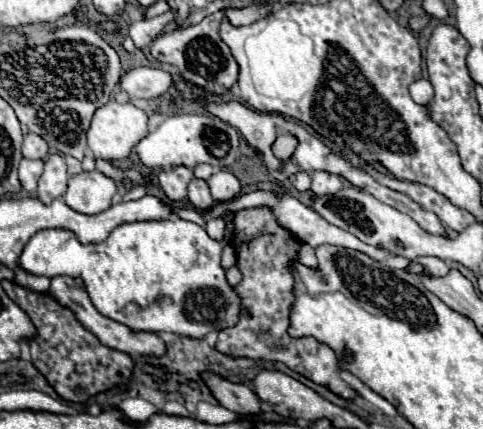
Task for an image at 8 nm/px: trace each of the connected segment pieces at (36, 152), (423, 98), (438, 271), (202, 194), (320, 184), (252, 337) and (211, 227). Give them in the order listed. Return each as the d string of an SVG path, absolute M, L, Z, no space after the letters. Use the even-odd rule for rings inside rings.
M28 132L24 136L24 144L22 144L22 156L24 158L40 158L44 160L48 156L48 144L38 136Z
M420 78L420 80L417 80L415 83L411 84L409 92L412 99L421 105L426 105L430 102L434 95L431 83L425 78Z
M420 256L418 262L424 264L424 268L426 268L426 272L428 272L430 276L444 276L444 274L448 274L448 270L450 270L450 266L448 266L444 260L436 258L436 256Z
M192 178L188 184L188 200L198 208L198 210L206 210L212 206L212 196L208 190L208 184L200 178Z
M312 172L312 192L316 196L326 196L326 194L334 194L338 192L344 184L342 184L342 178L338 174L330 174L330 172Z
M268 208L240 210L236 212L234 224L236 224L234 246L238 250L238 268L244 274L236 290L242 296L242 306L250 310L252 316L246 316L242 312L240 322L234 328L222 330L216 350L228 356L246 356L246 358L258 358L258 360L284 362L290 370L304 374L308 380L316 384L328 386L338 396L354 398L356 396L354 388L348 386L344 380L340 380L336 356L326 344L320 344L314 338L296 340L296 338L290 338L286 332L288 312L294 302L294 294L292 294L294 278L292 278L290 266L296 260L296 254L300 248L300 244L296 242L296 236L284 230ZM246 238L248 238L248 246L244 246Z
M214 218L214 220L210 220L210 222L208 222L208 236L214 238L214 240L222 240L222 236L224 236L224 226L226 226L224 218Z

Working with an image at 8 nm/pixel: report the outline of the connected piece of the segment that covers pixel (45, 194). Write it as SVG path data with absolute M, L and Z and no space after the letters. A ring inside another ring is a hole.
M50 154L44 162L44 172L38 180L38 200L42 204L50 204L54 198L60 198L66 192L68 172L66 162L60 154Z

